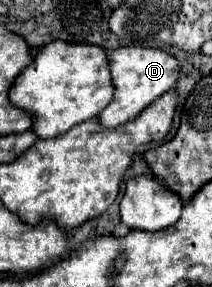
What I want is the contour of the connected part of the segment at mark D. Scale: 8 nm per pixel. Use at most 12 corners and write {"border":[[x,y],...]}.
{"border":[[161,48],[109,54],[115,84],[99,122],[117,128],[175,88],[179,62]]}

